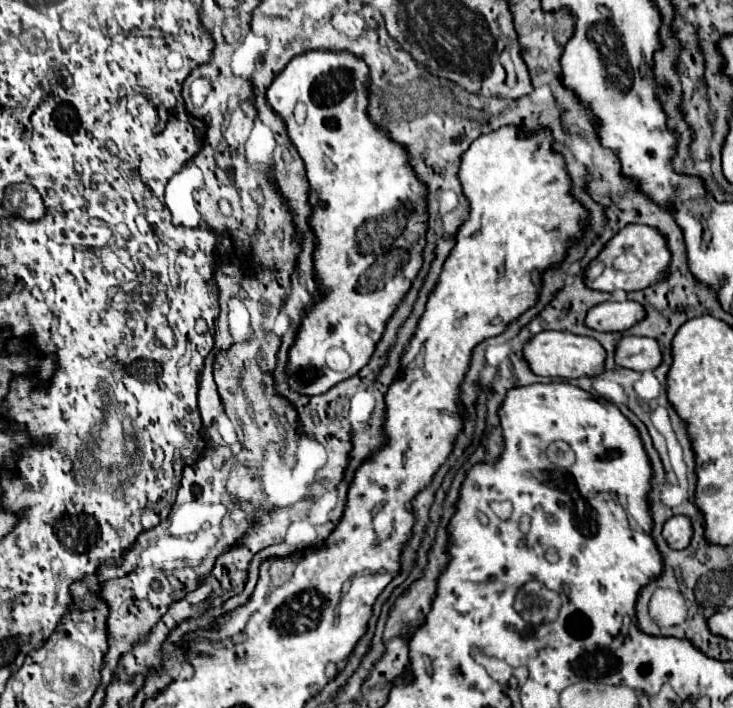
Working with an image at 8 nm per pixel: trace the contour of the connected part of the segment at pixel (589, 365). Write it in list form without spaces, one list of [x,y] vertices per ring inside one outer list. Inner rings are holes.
[[[545,330],[545,332],[535,334],[529,342],[525,342],[523,358],[529,362],[531,372],[537,376],[571,380],[571,378],[581,378],[581,376],[597,376],[603,370],[605,350],[593,338],[573,336],[569,332]]]

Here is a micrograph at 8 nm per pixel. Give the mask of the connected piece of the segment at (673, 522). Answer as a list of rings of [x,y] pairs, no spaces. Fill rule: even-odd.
[[[673,516],[663,524],[663,538],[673,550],[683,550],[691,540],[691,524],[687,516]]]

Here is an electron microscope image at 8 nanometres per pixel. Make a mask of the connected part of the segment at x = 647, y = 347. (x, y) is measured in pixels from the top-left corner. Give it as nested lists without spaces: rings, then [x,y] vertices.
[[[623,336],[615,346],[615,364],[635,372],[653,370],[657,368],[657,364],[661,364],[661,348],[657,340]]]

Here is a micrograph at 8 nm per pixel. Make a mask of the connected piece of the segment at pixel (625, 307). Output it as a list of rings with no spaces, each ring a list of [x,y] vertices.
[[[607,300],[587,312],[585,326],[597,332],[623,332],[641,320],[641,316],[645,316],[645,312],[641,312],[641,304],[633,304],[631,300]]]

